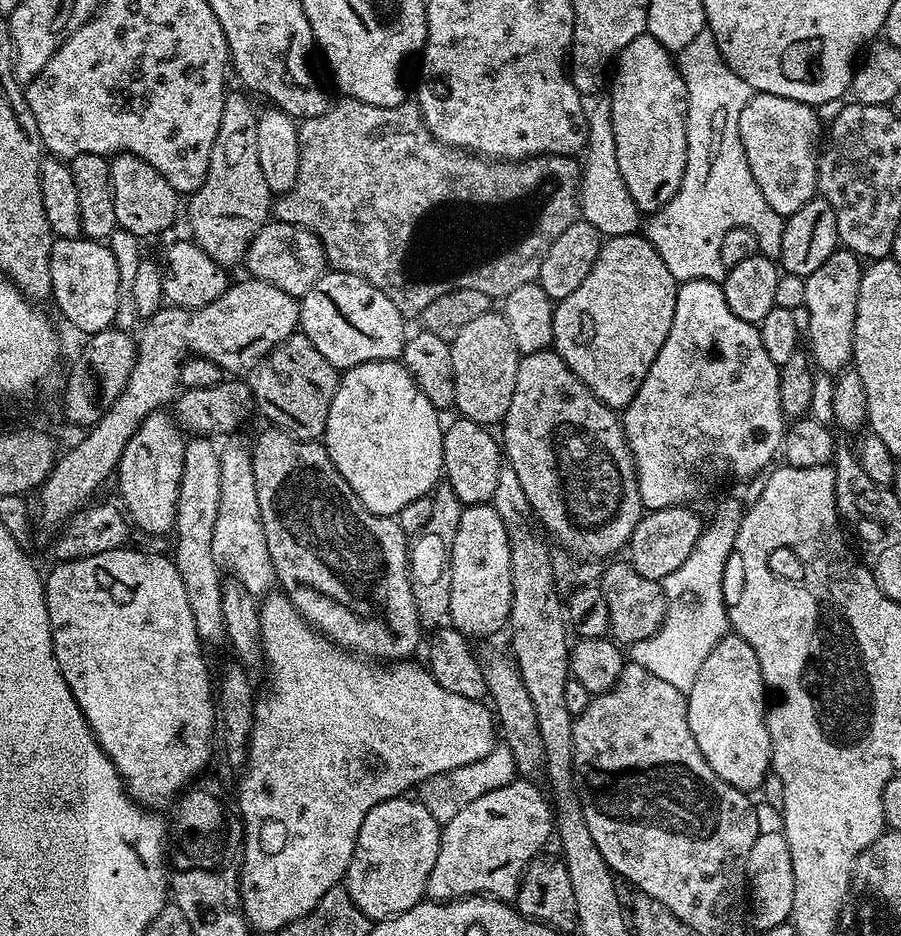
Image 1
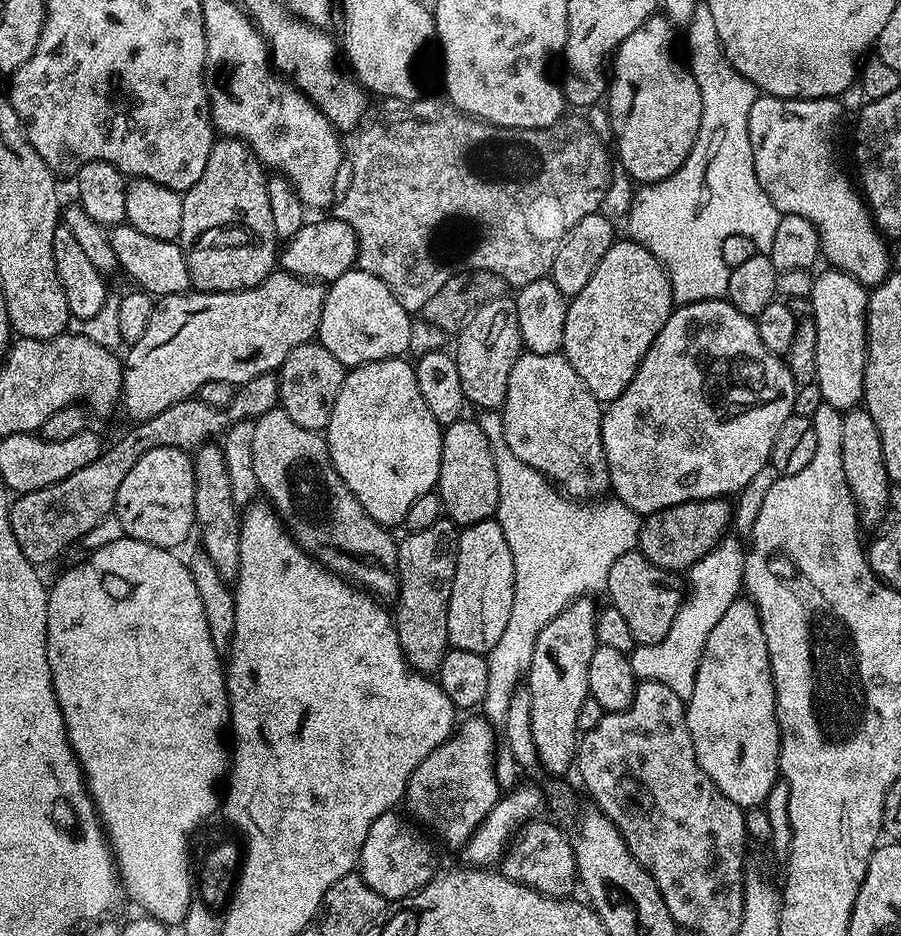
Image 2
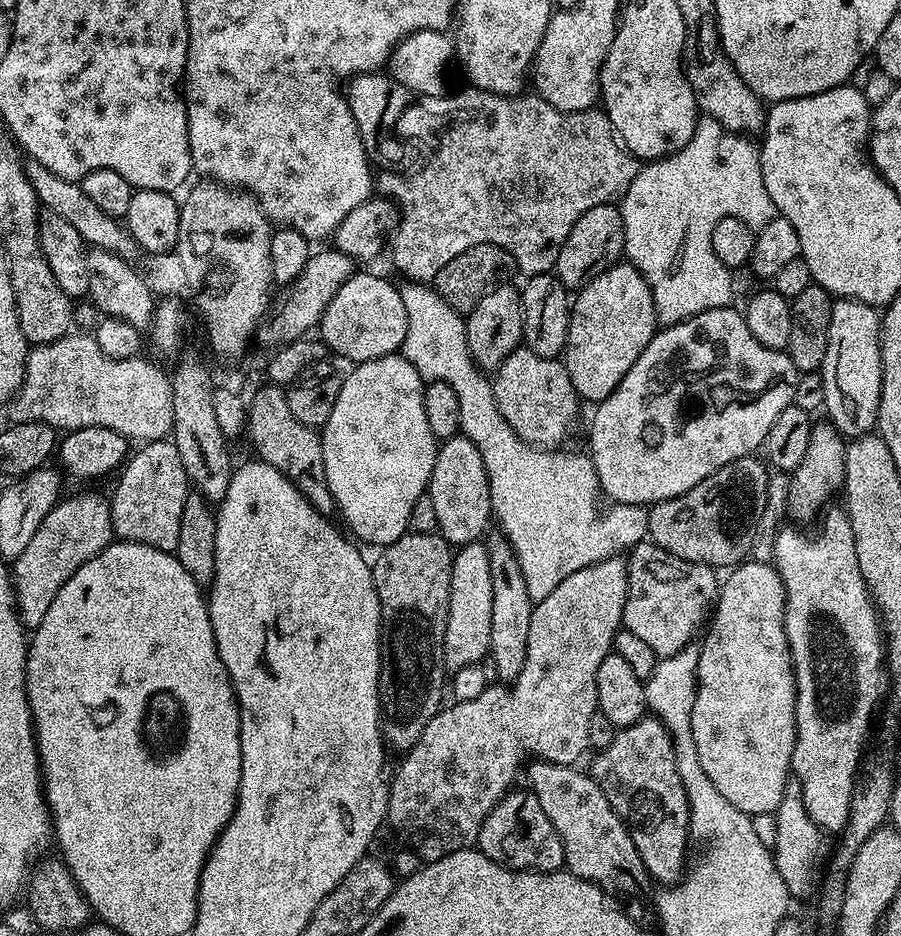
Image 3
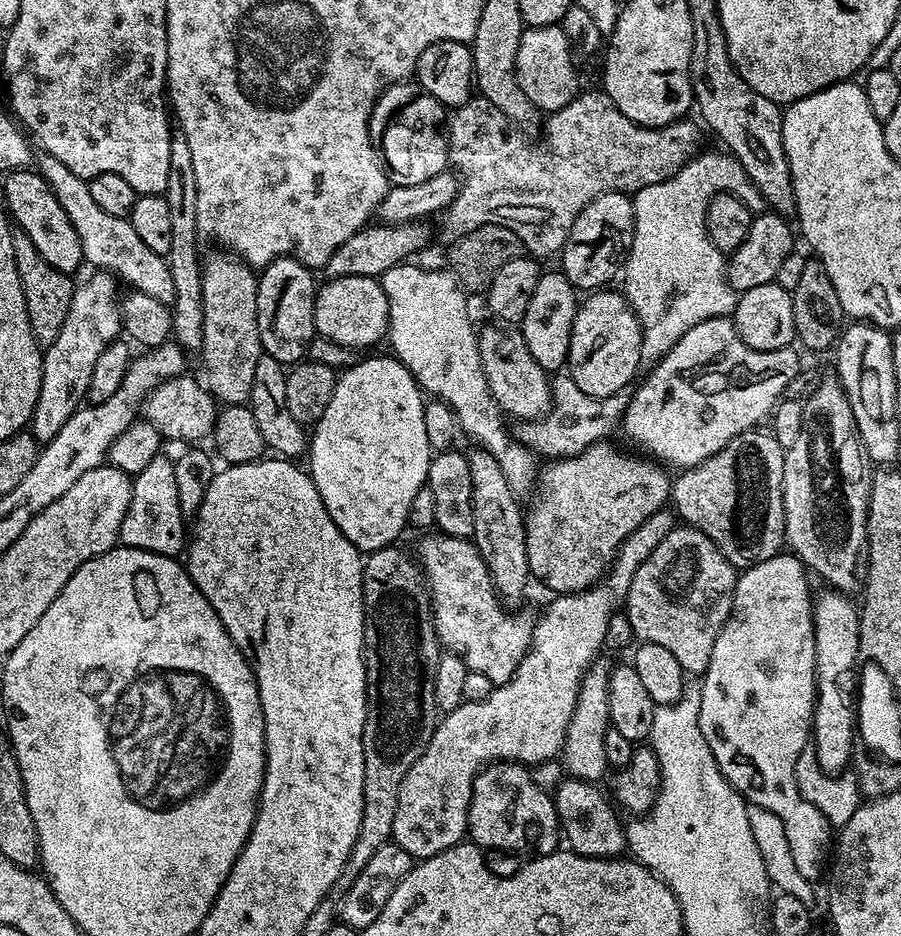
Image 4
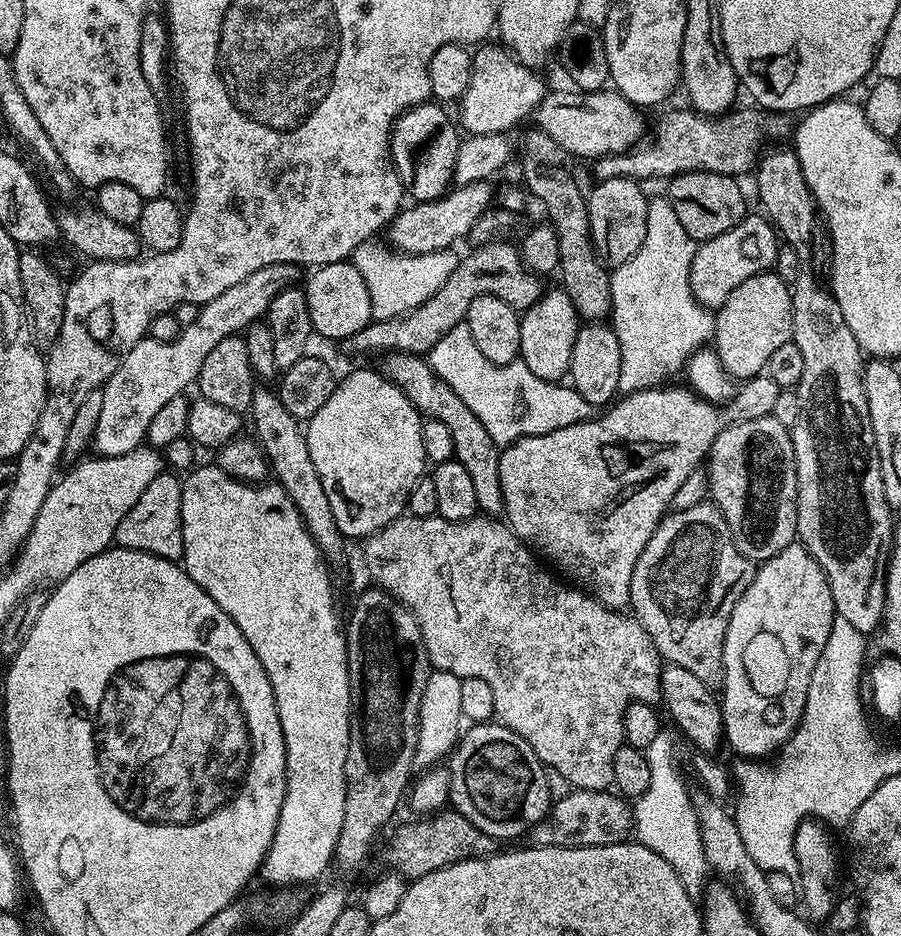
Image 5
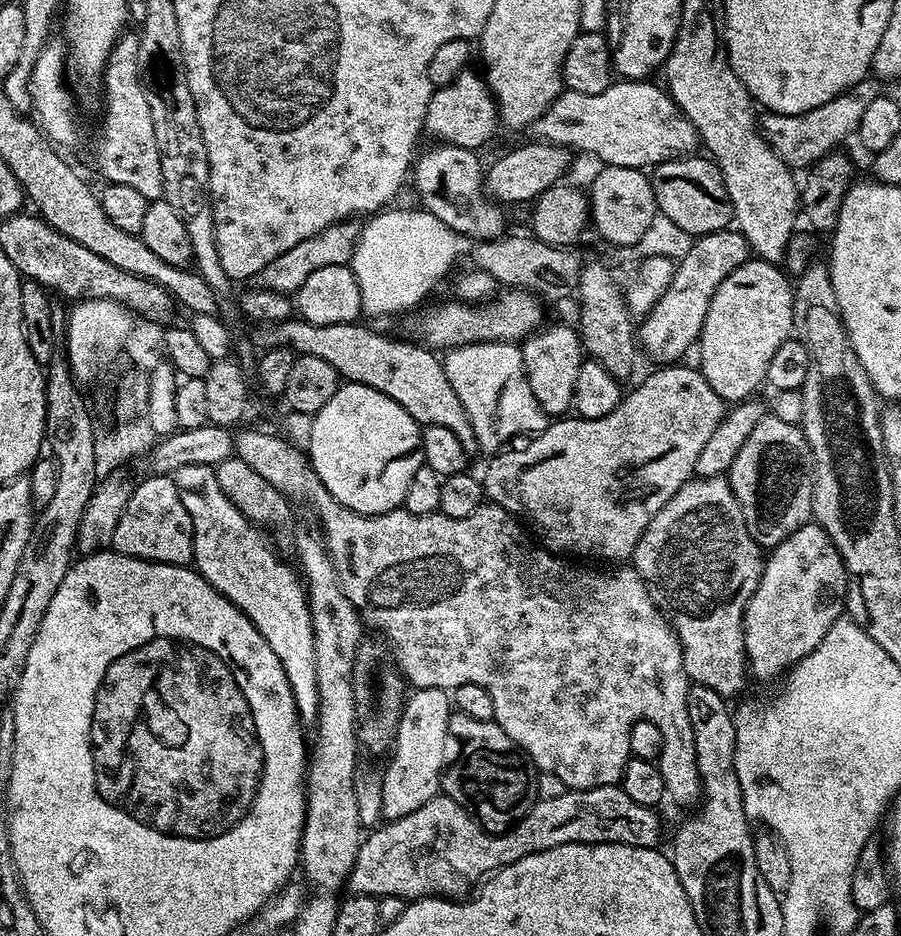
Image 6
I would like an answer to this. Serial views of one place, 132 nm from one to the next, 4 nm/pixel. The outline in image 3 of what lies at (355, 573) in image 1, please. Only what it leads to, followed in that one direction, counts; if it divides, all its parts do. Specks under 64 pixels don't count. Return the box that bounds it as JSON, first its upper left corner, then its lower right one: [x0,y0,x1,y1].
[246,382,334,514]

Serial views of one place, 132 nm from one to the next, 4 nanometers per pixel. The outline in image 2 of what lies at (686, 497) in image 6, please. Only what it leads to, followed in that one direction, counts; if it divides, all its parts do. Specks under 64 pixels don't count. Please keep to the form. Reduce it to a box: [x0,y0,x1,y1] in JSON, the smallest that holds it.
[606,550,685,645]

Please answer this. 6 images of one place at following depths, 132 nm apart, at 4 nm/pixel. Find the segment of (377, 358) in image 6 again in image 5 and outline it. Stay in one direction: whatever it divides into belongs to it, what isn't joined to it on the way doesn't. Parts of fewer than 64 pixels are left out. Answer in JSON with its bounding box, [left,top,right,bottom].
[382,352,504,518]

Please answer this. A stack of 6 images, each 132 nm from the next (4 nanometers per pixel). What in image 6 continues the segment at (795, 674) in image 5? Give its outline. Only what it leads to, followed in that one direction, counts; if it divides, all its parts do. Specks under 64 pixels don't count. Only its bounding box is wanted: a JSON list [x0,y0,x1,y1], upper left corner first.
[744,522,848,680]

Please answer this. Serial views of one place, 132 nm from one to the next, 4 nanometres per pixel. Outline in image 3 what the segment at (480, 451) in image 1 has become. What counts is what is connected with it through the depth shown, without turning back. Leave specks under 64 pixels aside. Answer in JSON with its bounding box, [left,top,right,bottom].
[428,434,493,546]

